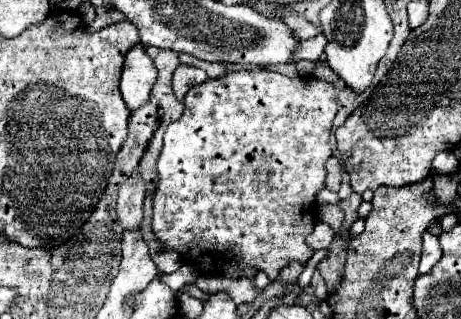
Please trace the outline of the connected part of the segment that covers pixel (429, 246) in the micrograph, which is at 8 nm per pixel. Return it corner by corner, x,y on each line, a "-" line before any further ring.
426,232
422,238
424,238
424,248
422,248
422,260
420,260
420,274
426,274
432,270
434,264
438,264
438,260
442,258
442,250
434,234

